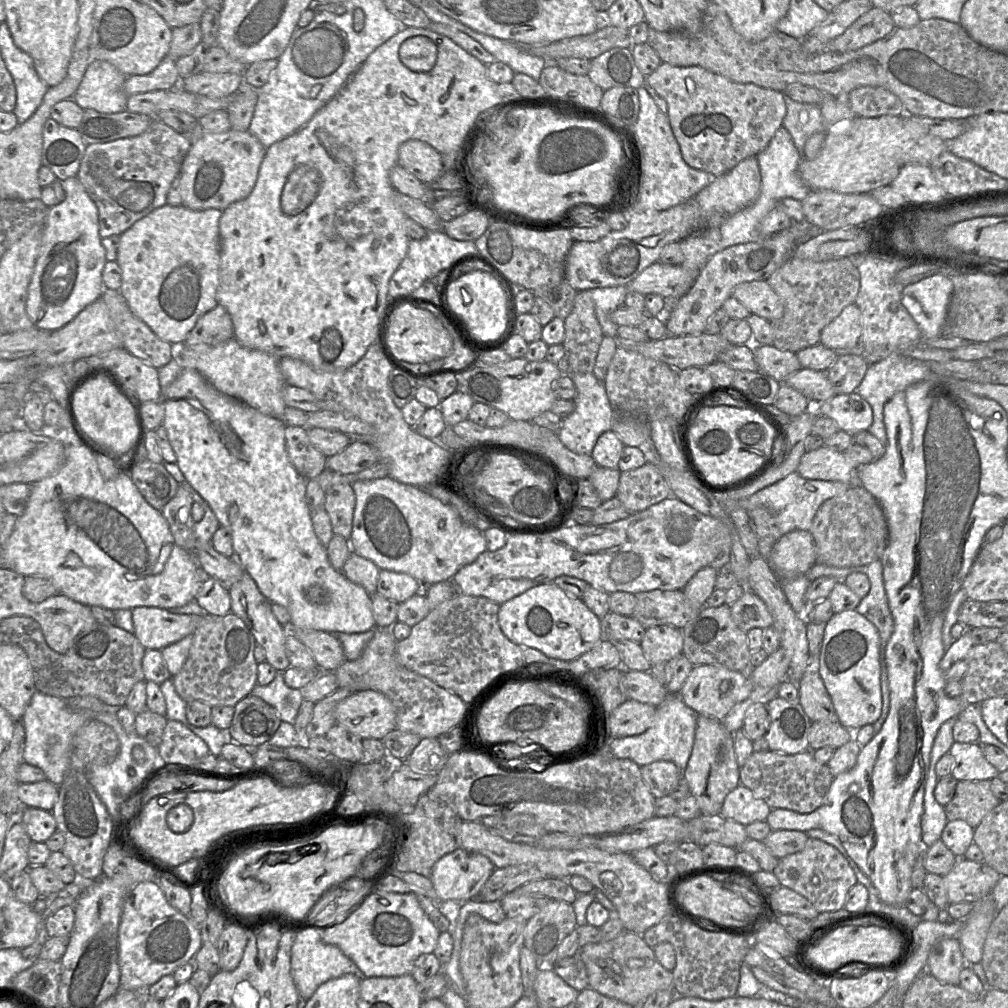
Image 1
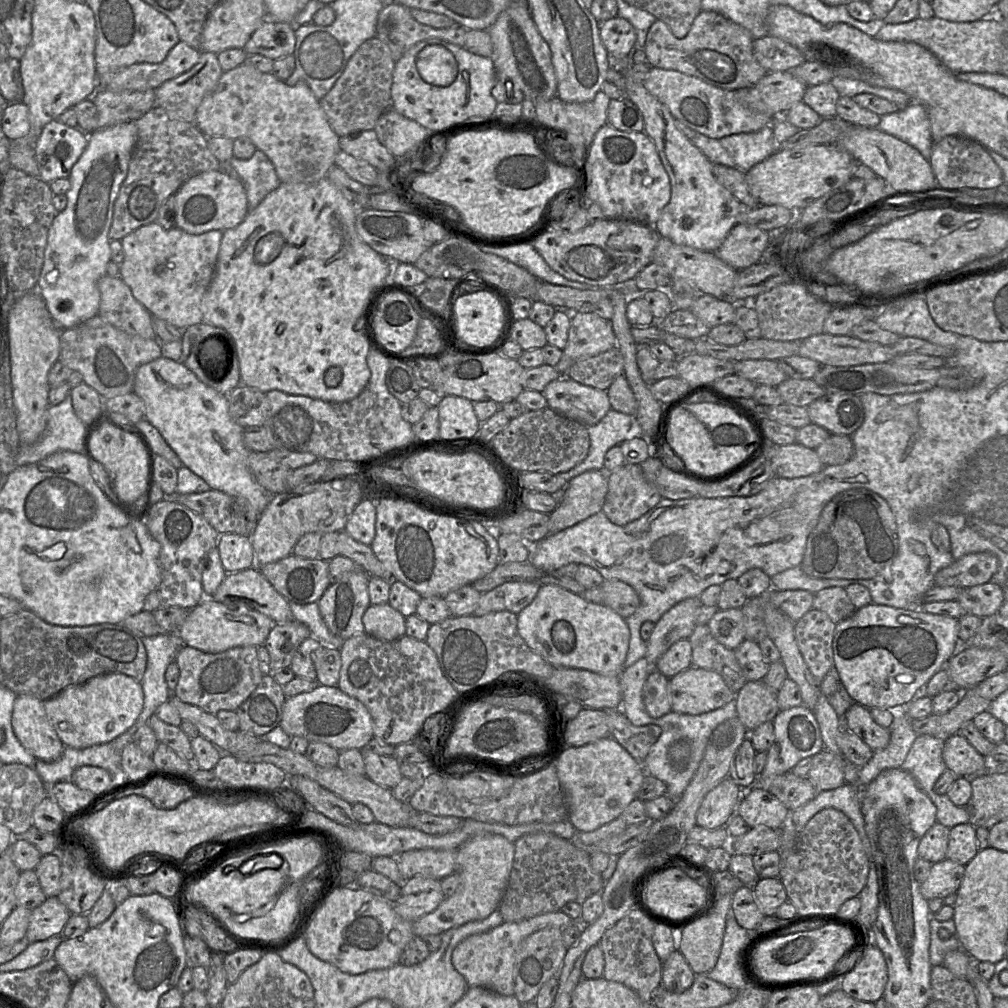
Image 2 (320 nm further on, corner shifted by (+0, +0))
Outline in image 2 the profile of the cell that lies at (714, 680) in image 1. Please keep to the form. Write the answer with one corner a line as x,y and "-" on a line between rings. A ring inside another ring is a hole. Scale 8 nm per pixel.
690,666
669,680
671,709
681,714
699,715
723,707
735,699
735,693
715,671

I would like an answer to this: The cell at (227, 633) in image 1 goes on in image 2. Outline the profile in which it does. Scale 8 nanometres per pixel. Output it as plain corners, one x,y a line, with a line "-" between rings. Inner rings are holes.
184,645
179,650
175,662
180,675
172,695
214,715
220,710
235,711
255,690
263,677
259,669
256,646
234,647
212,654

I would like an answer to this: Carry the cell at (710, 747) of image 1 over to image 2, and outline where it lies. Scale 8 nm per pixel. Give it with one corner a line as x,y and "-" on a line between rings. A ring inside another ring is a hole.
730,777
723,779
703,799
696,814
696,825
708,830
725,827
735,813
741,790

